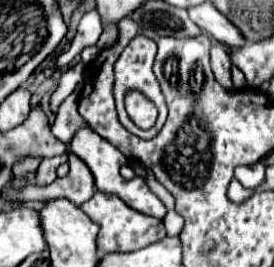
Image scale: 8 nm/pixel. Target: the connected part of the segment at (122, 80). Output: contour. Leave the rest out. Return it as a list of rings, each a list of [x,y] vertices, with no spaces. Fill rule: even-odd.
[[[135,36],[135,38],[129,42],[129,46],[121,52],[119,60],[115,62],[115,84],[113,84],[113,95],[115,98],[118,118],[121,120],[121,124],[123,124],[131,134],[135,134],[135,136],[139,136],[139,138],[143,138],[143,140],[151,140],[151,138],[163,128],[165,118],[167,118],[165,98],[163,98],[163,92],[161,92],[159,82],[157,82],[157,78],[155,78],[153,72],[155,54],[157,54],[157,46],[155,46],[155,42],[153,42],[151,38],[147,38],[147,36]],[[128,90],[138,90],[142,92],[149,98],[149,100],[155,102],[155,106],[159,108],[159,118],[157,118],[157,122],[155,122],[155,126],[153,126],[151,130],[141,130],[141,128],[137,128],[137,126],[131,122],[131,118],[127,116],[127,112],[125,112],[125,95]]]

